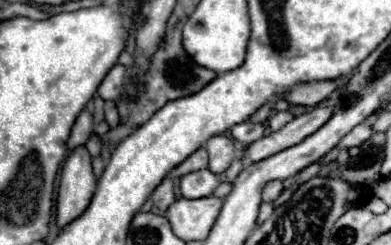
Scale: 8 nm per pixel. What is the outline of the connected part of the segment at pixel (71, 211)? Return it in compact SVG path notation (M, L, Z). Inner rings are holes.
M84 147L72 151L60 173L60 187L56 199L56 223L64 229L78 219L90 205L96 189L96 177L92 173L90 155Z

